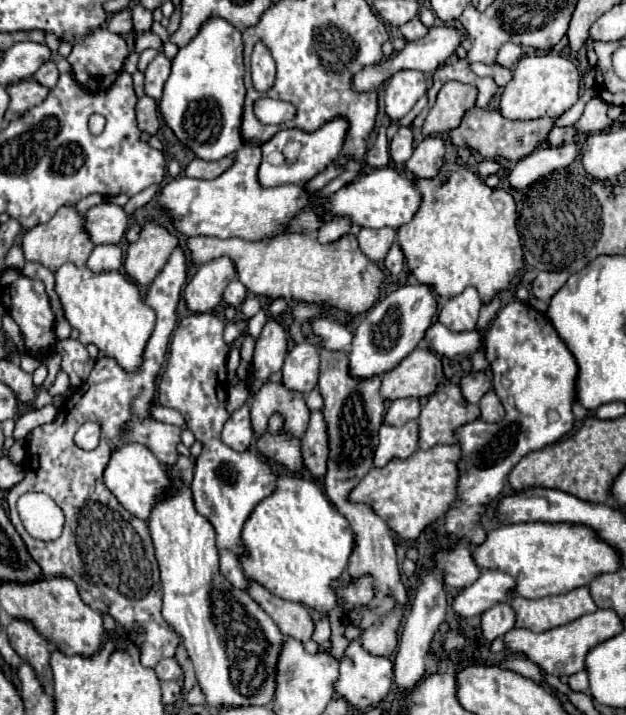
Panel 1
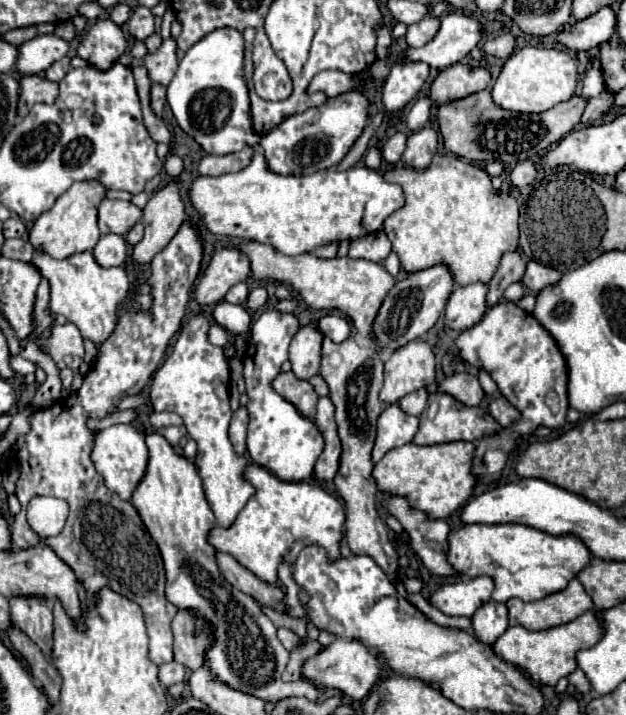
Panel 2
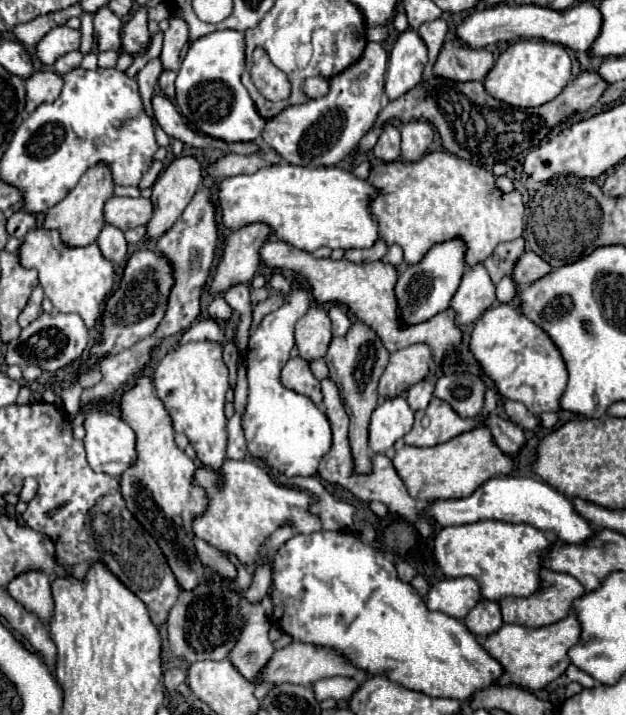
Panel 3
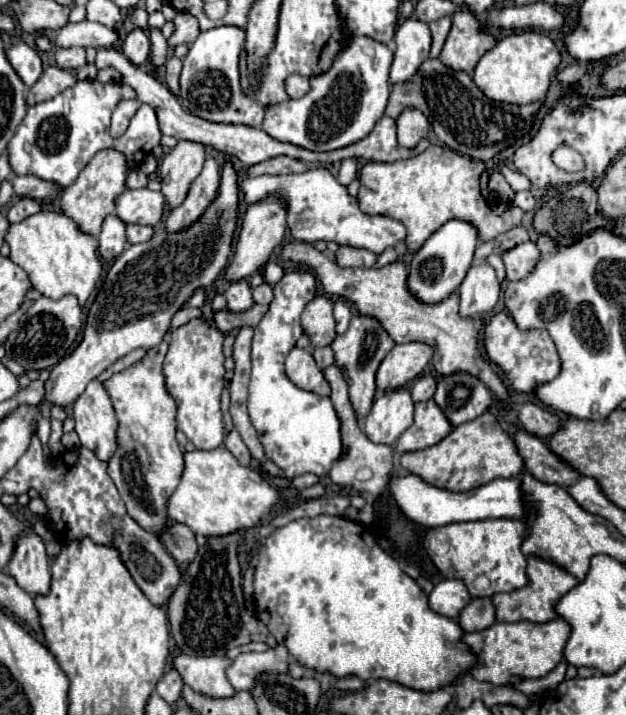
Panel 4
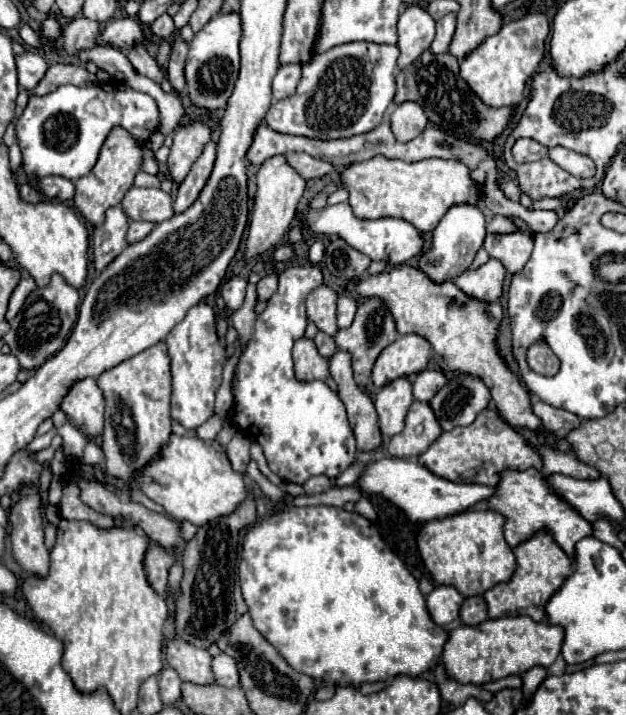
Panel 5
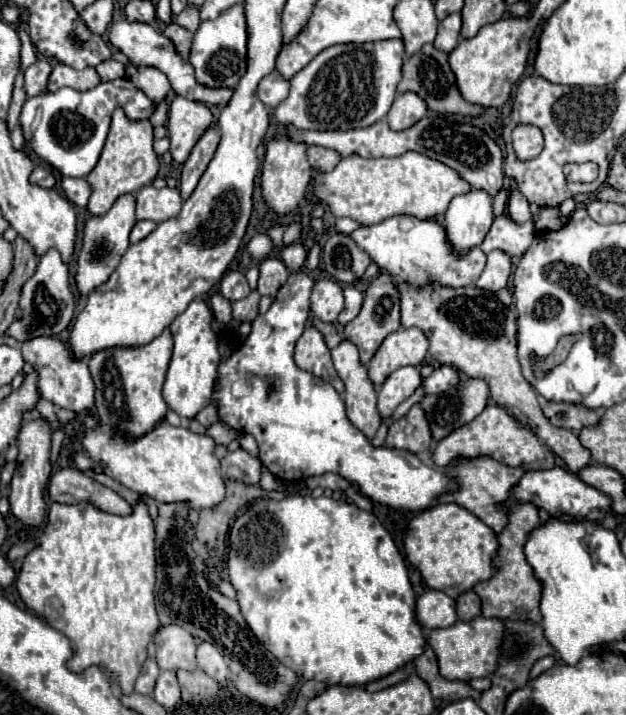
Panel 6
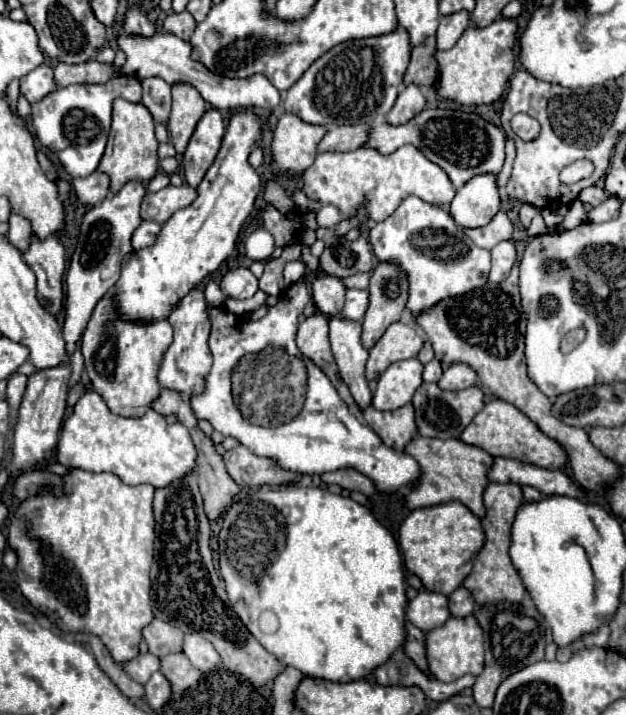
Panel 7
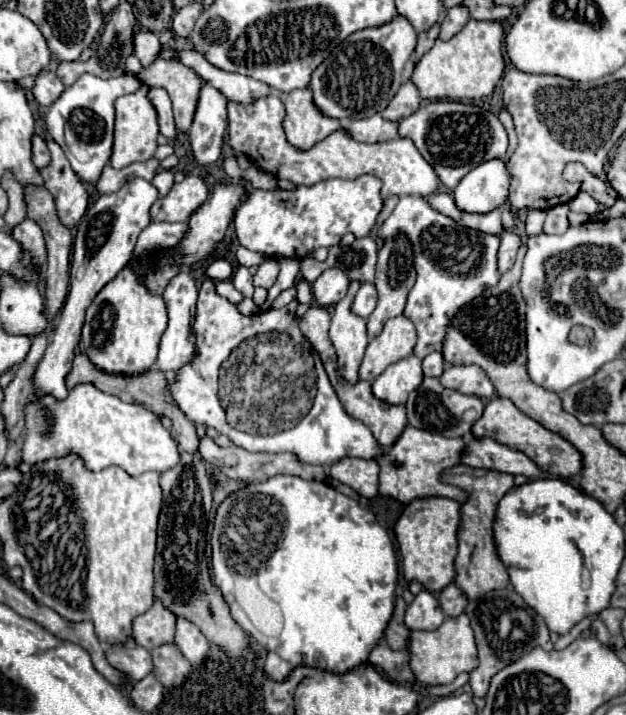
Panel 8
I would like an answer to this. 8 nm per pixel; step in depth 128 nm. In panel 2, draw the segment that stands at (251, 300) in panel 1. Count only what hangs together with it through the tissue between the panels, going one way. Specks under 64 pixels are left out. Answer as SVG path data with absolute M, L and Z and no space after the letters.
M258 286L258 288L254 288L254 290L248 294L246 308L248 308L248 310L258 310L260 306L264 306L264 302L266 302L266 288Z

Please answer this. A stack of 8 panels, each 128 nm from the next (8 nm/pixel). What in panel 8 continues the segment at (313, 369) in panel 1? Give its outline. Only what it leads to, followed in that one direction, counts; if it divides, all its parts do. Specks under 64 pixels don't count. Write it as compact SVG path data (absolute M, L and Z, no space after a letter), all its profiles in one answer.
M338 268L324 270L318 276L318 280L312 284L316 304L322 306L322 308L336 306L346 296L348 284L350 284L348 276L344 276L344 272L340 272Z

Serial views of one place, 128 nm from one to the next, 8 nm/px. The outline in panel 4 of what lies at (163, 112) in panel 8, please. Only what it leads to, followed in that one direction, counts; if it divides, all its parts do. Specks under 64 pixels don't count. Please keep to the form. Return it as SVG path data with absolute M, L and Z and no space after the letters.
M134 28L132 32L128 32L122 40L122 54L136 66L148 64L148 56L150 56L150 38L148 38L148 34L140 28Z

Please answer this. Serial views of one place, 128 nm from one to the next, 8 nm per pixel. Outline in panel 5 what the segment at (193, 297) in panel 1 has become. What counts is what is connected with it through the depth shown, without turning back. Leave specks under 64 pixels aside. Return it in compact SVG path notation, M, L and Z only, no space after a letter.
M274 156L272 160L266 160L260 166L258 172L258 190L254 198L254 210L250 216L250 226L248 226L248 238L246 238L246 248L244 248L244 260L252 262L264 252L274 250L274 246L282 240L282 236L288 232L294 216L296 216L296 206L298 200L302 198L304 192L304 178L296 176L292 168L284 164L284 156Z

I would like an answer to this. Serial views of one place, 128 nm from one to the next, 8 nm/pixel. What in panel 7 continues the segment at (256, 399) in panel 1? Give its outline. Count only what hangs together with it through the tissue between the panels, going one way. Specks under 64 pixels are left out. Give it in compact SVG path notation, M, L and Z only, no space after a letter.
M314 314L310 318L306 318L304 322L300 322L298 328L298 348L300 352L310 358L326 376L328 380L334 384L334 388L338 390L340 398L348 404L354 406L354 400L350 396L348 386L340 380L338 376L338 368L334 362L334 356L330 352L330 340L328 340L328 318L322 314Z

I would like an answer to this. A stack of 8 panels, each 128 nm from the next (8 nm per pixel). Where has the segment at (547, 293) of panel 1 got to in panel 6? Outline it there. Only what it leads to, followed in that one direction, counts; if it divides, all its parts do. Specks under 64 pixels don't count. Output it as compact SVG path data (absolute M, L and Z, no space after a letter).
M530 204L532 218L524 224L514 222L508 216L500 216L494 220L490 232L486 234L484 242L480 244L482 252L492 252L492 250L500 250L508 256L518 256L522 258L526 254L526 250L532 244L532 238L536 234L534 230L535 217L538 216L540 207L536 204Z

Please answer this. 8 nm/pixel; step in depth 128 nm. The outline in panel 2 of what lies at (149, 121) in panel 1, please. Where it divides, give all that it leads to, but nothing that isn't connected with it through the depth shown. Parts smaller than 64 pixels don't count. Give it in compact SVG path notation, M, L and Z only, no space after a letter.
M152 86L150 90L150 106L152 106L152 112L162 116L162 108L166 104L166 88L160 88L160 86Z

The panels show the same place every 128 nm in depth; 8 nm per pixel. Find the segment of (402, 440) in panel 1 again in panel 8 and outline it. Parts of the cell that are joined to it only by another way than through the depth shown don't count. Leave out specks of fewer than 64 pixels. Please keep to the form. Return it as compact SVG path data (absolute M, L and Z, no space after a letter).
M412 354L388 366L372 384L372 394L386 404L406 404L408 394L422 384L422 362Z

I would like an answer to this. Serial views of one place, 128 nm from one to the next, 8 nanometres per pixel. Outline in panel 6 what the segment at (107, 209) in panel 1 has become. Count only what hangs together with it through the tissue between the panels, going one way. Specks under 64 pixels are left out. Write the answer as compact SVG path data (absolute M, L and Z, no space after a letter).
M152 184L142 186L136 192L136 218L164 222L180 214L182 200L176 188L154 188Z

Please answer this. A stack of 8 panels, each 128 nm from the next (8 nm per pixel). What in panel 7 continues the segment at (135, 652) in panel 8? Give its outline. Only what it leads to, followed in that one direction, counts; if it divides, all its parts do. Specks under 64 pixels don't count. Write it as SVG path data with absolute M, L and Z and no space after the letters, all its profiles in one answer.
M140 654L136 660L124 664L122 668L128 672L132 680L136 680L138 684L146 684L150 676L160 668L160 660L152 654Z

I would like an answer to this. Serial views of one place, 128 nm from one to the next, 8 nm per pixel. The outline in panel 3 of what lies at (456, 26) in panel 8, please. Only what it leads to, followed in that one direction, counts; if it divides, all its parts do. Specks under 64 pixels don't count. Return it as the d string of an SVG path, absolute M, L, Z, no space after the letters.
M442 18L438 20L432 20L432 22L424 22L418 30L418 36L424 40L426 48L428 48L428 64L424 67L421 83L425 84L432 76L433 65L436 61L436 56L444 44L444 38L448 34L448 26Z

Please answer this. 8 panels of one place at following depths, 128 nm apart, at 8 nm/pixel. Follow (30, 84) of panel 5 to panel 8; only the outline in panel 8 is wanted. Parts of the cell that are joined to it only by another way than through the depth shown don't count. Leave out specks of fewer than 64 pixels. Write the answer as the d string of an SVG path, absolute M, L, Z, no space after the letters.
M42 70L34 80L32 94L34 94L40 110L44 110L44 108L48 108L48 104L52 104L52 100L56 100L56 96L60 96L62 90L64 90L64 86L58 80L58 76L50 70Z

